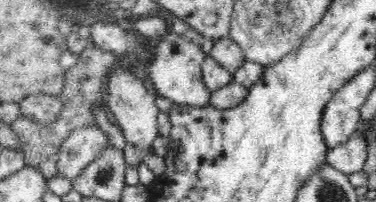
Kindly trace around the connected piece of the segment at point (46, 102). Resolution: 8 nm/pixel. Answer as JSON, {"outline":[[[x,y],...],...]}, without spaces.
{"outline":[[[30,95],[19,102],[20,115],[36,123],[52,123],[58,119],[63,103],[58,95]]]}

